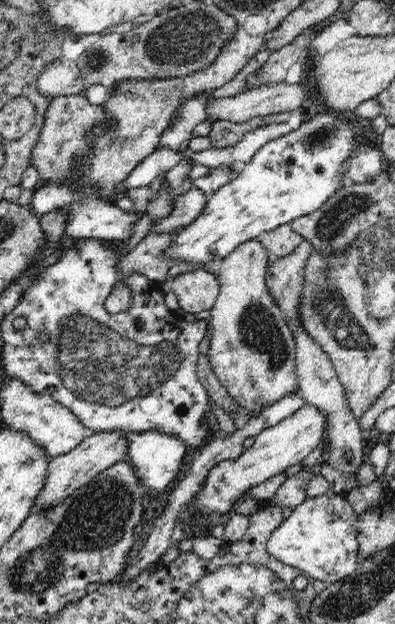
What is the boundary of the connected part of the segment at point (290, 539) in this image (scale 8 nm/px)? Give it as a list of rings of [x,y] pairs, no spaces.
[[[331,489],[325,495],[309,497],[293,508],[293,513],[287,517],[273,531],[266,543],[267,553],[285,565],[304,571],[309,578],[324,581],[326,584],[341,582],[341,580],[353,572],[358,571],[358,541],[354,535],[353,523],[357,521],[357,515],[351,505],[345,499],[344,494],[335,494]]]

